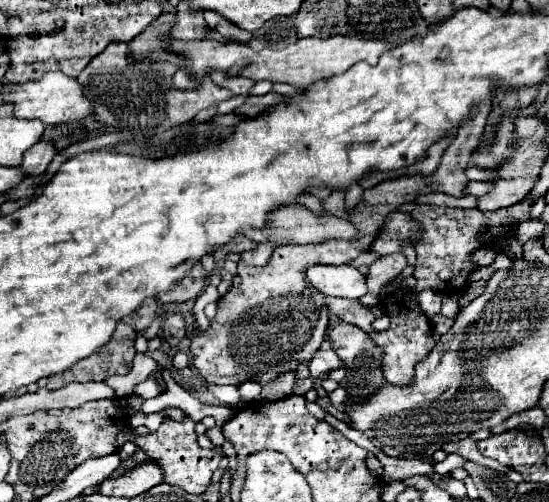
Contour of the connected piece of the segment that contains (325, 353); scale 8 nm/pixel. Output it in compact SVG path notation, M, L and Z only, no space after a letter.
M324 338L322 346L320 346L318 352L314 354L314 358L312 358L312 362L308 364L308 368L310 368L310 378L312 378L312 380L320 378L322 374L326 374L326 372L330 372L330 370L342 368L342 362L340 362L340 358L336 356L336 352L334 352L334 348L332 348L332 342L330 342L328 338Z

